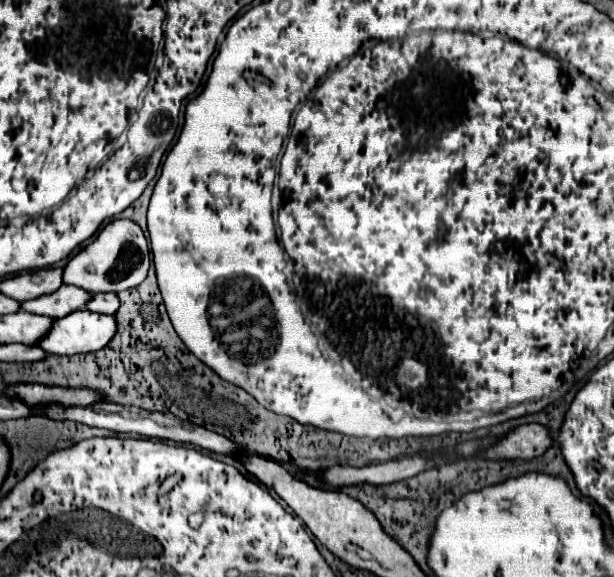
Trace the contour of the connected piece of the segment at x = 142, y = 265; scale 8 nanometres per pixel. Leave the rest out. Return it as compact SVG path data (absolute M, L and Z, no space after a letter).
M116 218L104 226L104 230L90 242L84 250L80 250L64 268L64 284L74 284L88 292L122 292L140 284L150 266L150 250L148 242L140 230L140 226L126 218Z

